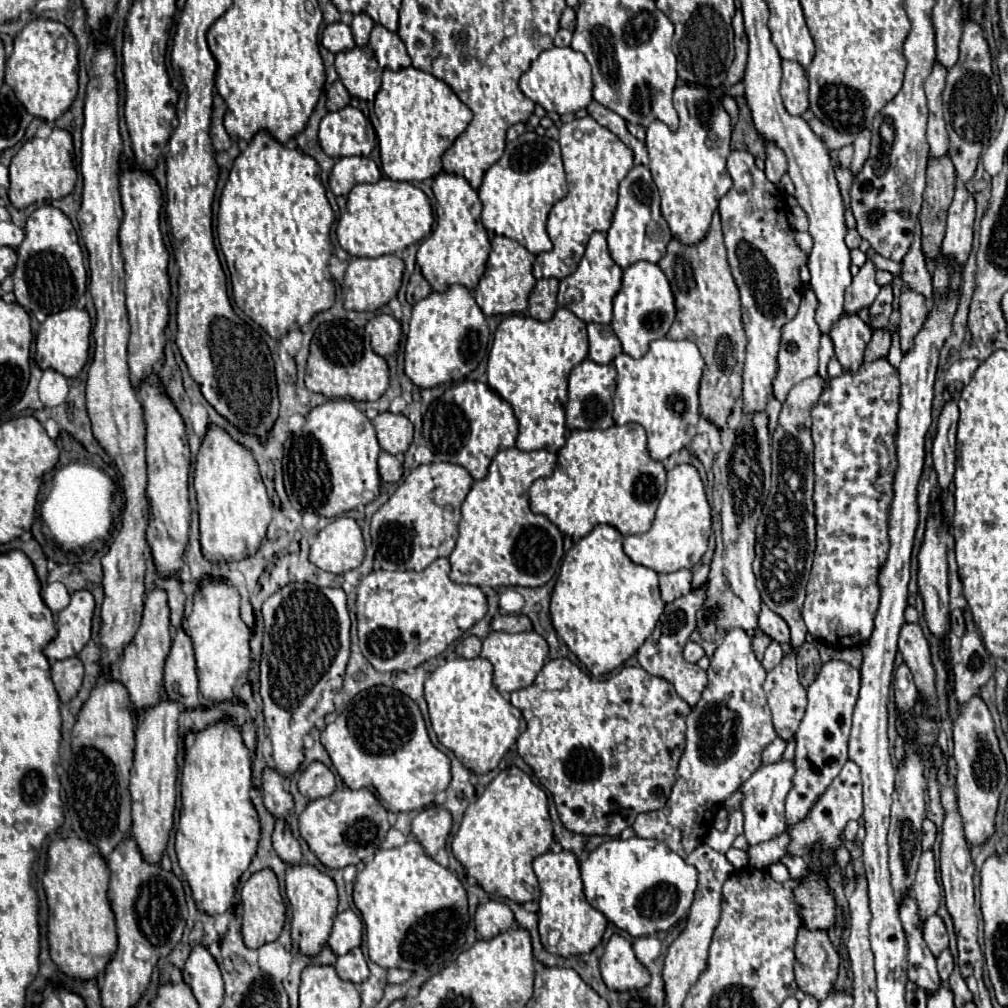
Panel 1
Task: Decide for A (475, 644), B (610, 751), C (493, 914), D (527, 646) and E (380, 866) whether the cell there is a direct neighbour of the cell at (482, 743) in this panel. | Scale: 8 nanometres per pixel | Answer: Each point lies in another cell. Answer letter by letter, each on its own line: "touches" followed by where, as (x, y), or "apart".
A: touches (467, 658)
B: touches (522, 716)
C: apart
D: touches (492, 676)
E: apart

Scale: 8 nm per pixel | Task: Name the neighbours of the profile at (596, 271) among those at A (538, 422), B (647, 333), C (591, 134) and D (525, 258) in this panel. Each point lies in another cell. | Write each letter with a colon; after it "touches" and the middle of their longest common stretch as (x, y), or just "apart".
A: touches (573, 313)
B: touches (614, 296)
C: touches (584, 253)
D: apart

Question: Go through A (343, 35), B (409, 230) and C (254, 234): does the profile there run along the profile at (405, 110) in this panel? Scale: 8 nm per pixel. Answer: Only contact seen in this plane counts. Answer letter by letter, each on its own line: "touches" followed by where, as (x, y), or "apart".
A: apart
B: touches (398, 180)
C: apart

